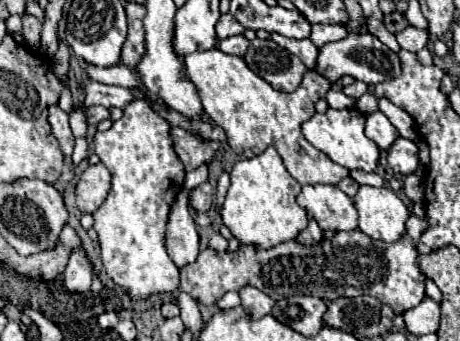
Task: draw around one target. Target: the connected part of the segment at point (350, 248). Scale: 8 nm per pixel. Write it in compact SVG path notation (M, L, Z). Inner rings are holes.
M410 215L404 237L394 243L374 241L360 229L338 231L330 241L318 245L300 245L298 241L286 241L276 245L276 249L258 249L254 245L242 245L238 251L214 251L212 247L200 251L192 265L180 269L180 291L190 293L204 305L216 305L226 291L240 291L252 285L266 295L270 287L276 295L272 299L292 295L316 295L326 301L338 297L360 297L372 295L384 305L390 305L394 313L406 313L416 307L424 297L424 275L416 267L416 245L426 231L428 223Z

